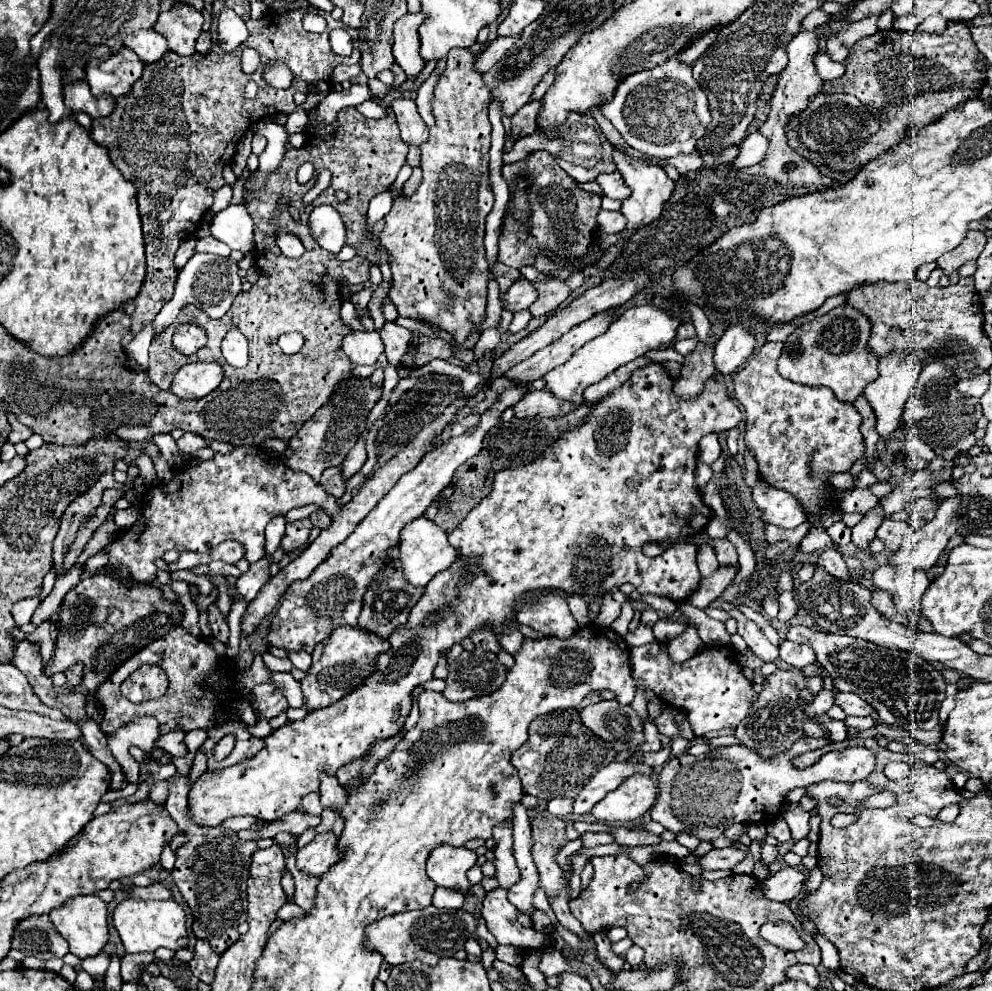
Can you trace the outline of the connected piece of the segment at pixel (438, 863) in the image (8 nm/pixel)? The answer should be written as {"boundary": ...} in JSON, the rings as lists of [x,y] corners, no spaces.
{"boundary":[[[439,846],[427,860],[427,876],[443,888],[457,890],[461,894],[471,892],[471,882],[467,878],[467,870],[475,864],[477,854],[467,848]]]}

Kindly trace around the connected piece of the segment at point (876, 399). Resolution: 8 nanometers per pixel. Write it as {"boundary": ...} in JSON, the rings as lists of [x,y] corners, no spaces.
{"boundary":[[[891,354],[889,358],[879,360],[879,378],[865,388],[865,398],[877,416],[877,432],[883,438],[887,438],[903,420],[903,408],[917,384],[919,372],[921,372],[921,362],[913,354],[907,354],[905,358],[901,358],[901,354]]]}

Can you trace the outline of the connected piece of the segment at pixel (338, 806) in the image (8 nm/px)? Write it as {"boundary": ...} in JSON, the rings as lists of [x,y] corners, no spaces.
{"boundary":[[[321,774],[321,790],[319,790],[319,794],[321,794],[321,806],[323,808],[331,808],[331,810],[341,812],[343,806],[347,804],[347,792],[339,786],[335,776]]]}

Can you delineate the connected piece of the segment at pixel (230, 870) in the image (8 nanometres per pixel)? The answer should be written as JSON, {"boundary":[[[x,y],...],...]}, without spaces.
{"boundary":[[[175,774],[171,778],[165,810],[171,814],[171,818],[177,822],[189,842],[177,848],[177,862],[171,876],[193,912],[193,934],[197,938],[209,940],[213,950],[221,954],[239,940],[237,926],[247,918],[247,878],[251,868],[251,856],[259,846],[257,842],[241,840],[229,828],[217,826],[217,830],[207,830],[195,824],[191,818],[187,794],[187,778]]]}

